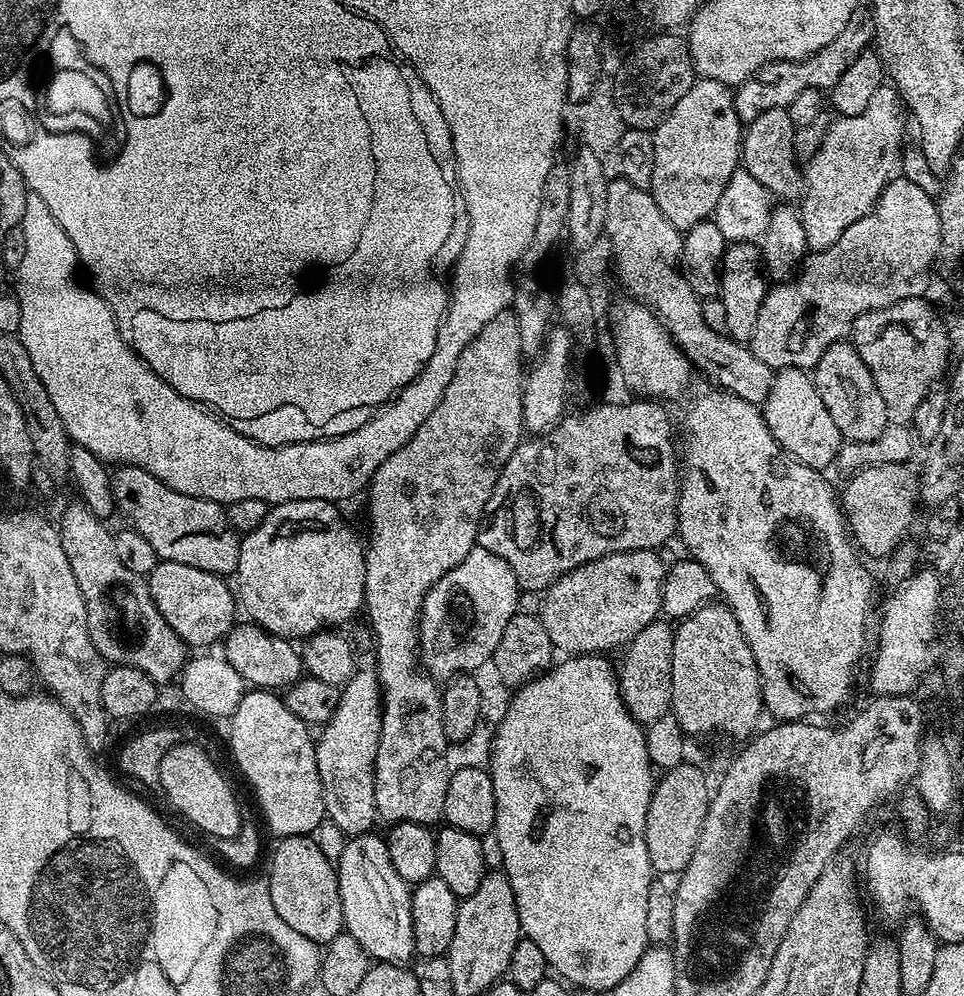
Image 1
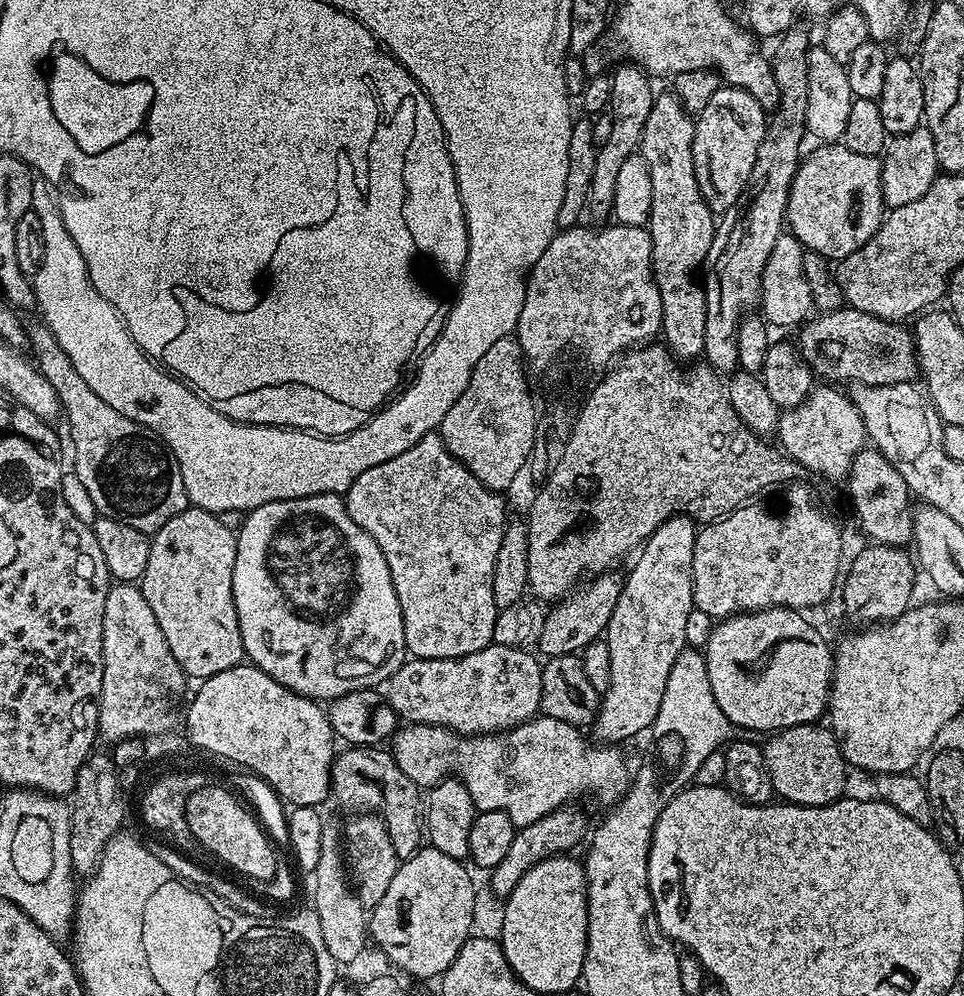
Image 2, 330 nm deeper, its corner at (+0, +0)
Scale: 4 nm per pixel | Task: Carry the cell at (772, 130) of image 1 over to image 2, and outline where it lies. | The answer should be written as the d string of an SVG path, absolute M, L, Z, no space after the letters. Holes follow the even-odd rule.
M824 142L812 153L805 155L794 174L792 189L788 195L787 227L799 244L810 252L822 254L830 262L845 260L854 250L858 250L880 229L886 215L886 205L882 194L882 168L880 156L854 154L842 142Z

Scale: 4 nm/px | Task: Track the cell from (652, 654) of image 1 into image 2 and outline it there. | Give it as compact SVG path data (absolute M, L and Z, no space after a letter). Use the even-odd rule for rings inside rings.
M569 802L563 808L555 808L550 814L538 818L538 822L530 822L530 826L517 831L514 842L510 842L510 851L506 853L506 858L502 858L502 862L498 862L498 866L490 872L492 892L497 896L497 901L507 900L514 886L518 886L522 874L526 874L526 870L530 870L547 856L569 853L583 838L584 831L586 836L589 831L588 816L576 804L579 803Z

